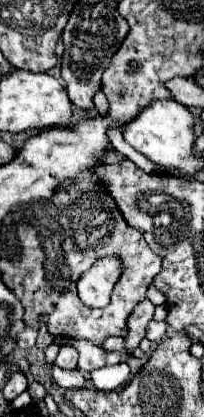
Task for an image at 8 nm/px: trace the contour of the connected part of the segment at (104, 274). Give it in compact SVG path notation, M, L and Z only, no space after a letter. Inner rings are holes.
M116 258L98 260L77 282L79 298L91 308L103 308L110 302L113 288L120 277Z

